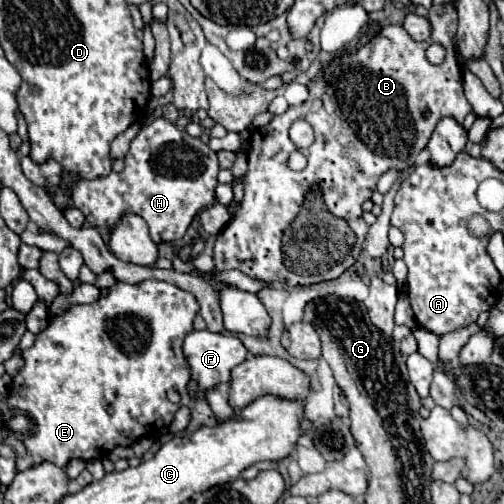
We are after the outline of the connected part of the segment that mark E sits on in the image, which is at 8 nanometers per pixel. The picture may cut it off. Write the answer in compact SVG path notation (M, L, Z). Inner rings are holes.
M145 280L137 286L131 286L131 284L121 284L117 282L107 296L99 298L97 302L93 304L77 304L77 306L69 306L63 314L59 316L53 316L49 320L49 326L37 334L37 340L31 348L23 350L23 368L19 370L19 374L13 378L11 382L11 390L7 394L7 408L11 412L21 412L25 414L29 420L31 420L31 430L27 434L23 434L23 444L27 448L27 452L33 456L35 464L41 464L41 462L51 462L59 468L63 468L71 458L81 458L81 460L105 460L109 456L109 452L115 448L115 446L131 446L133 442L137 442L141 436L155 436L159 430L167 428L171 422L173 422L173 416L175 412L181 408L181 406L189 406L191 404L191 396L187 392L187 382L189 382L189 370L185 368L185 358L183 358L183 352L181 352L181 344L183 344L183 338L193 330L193 318L197 314L197 300L193 294L173 286L173 284L167 284L167 282L159 282L159 280ZM167 390L177 390L181 394L181 400L175 404L169 400L167 396Z

